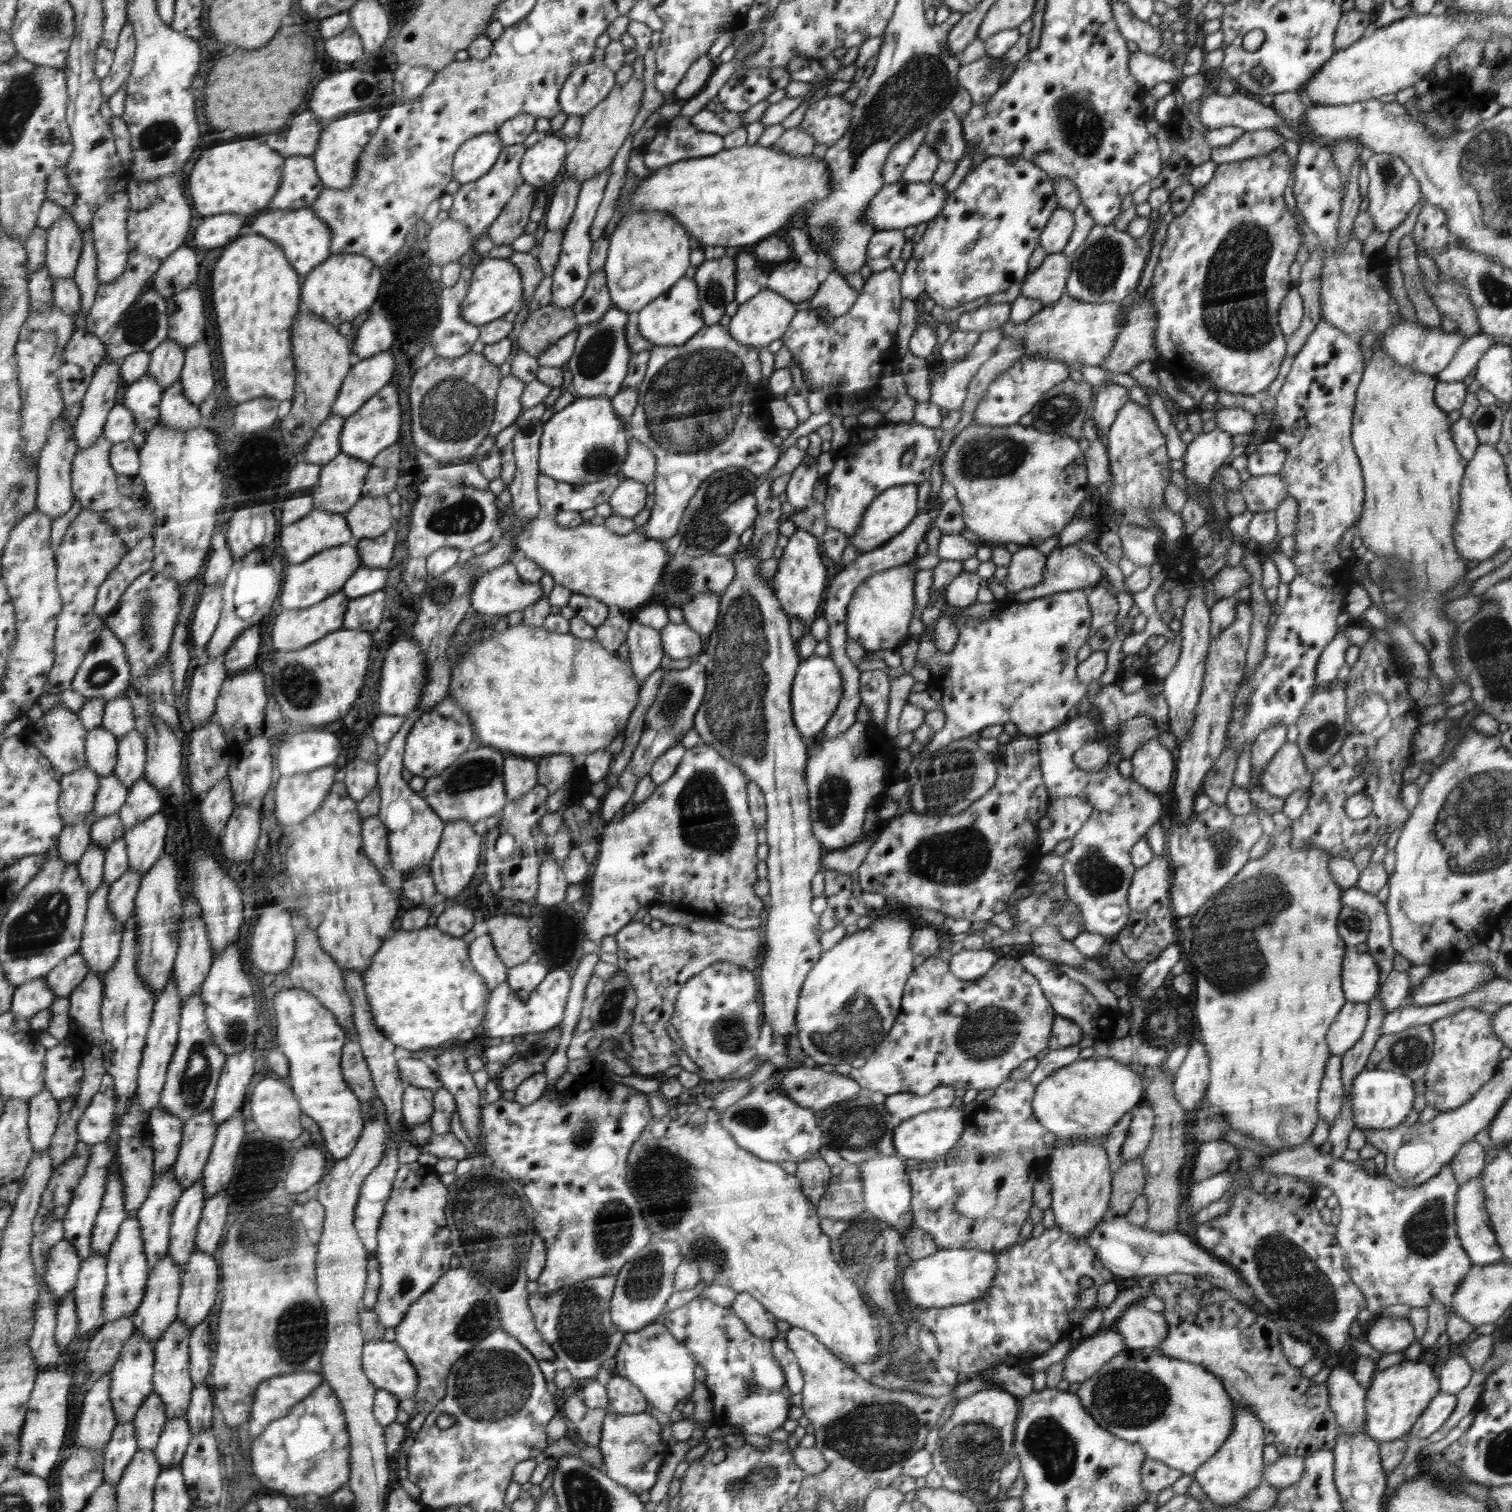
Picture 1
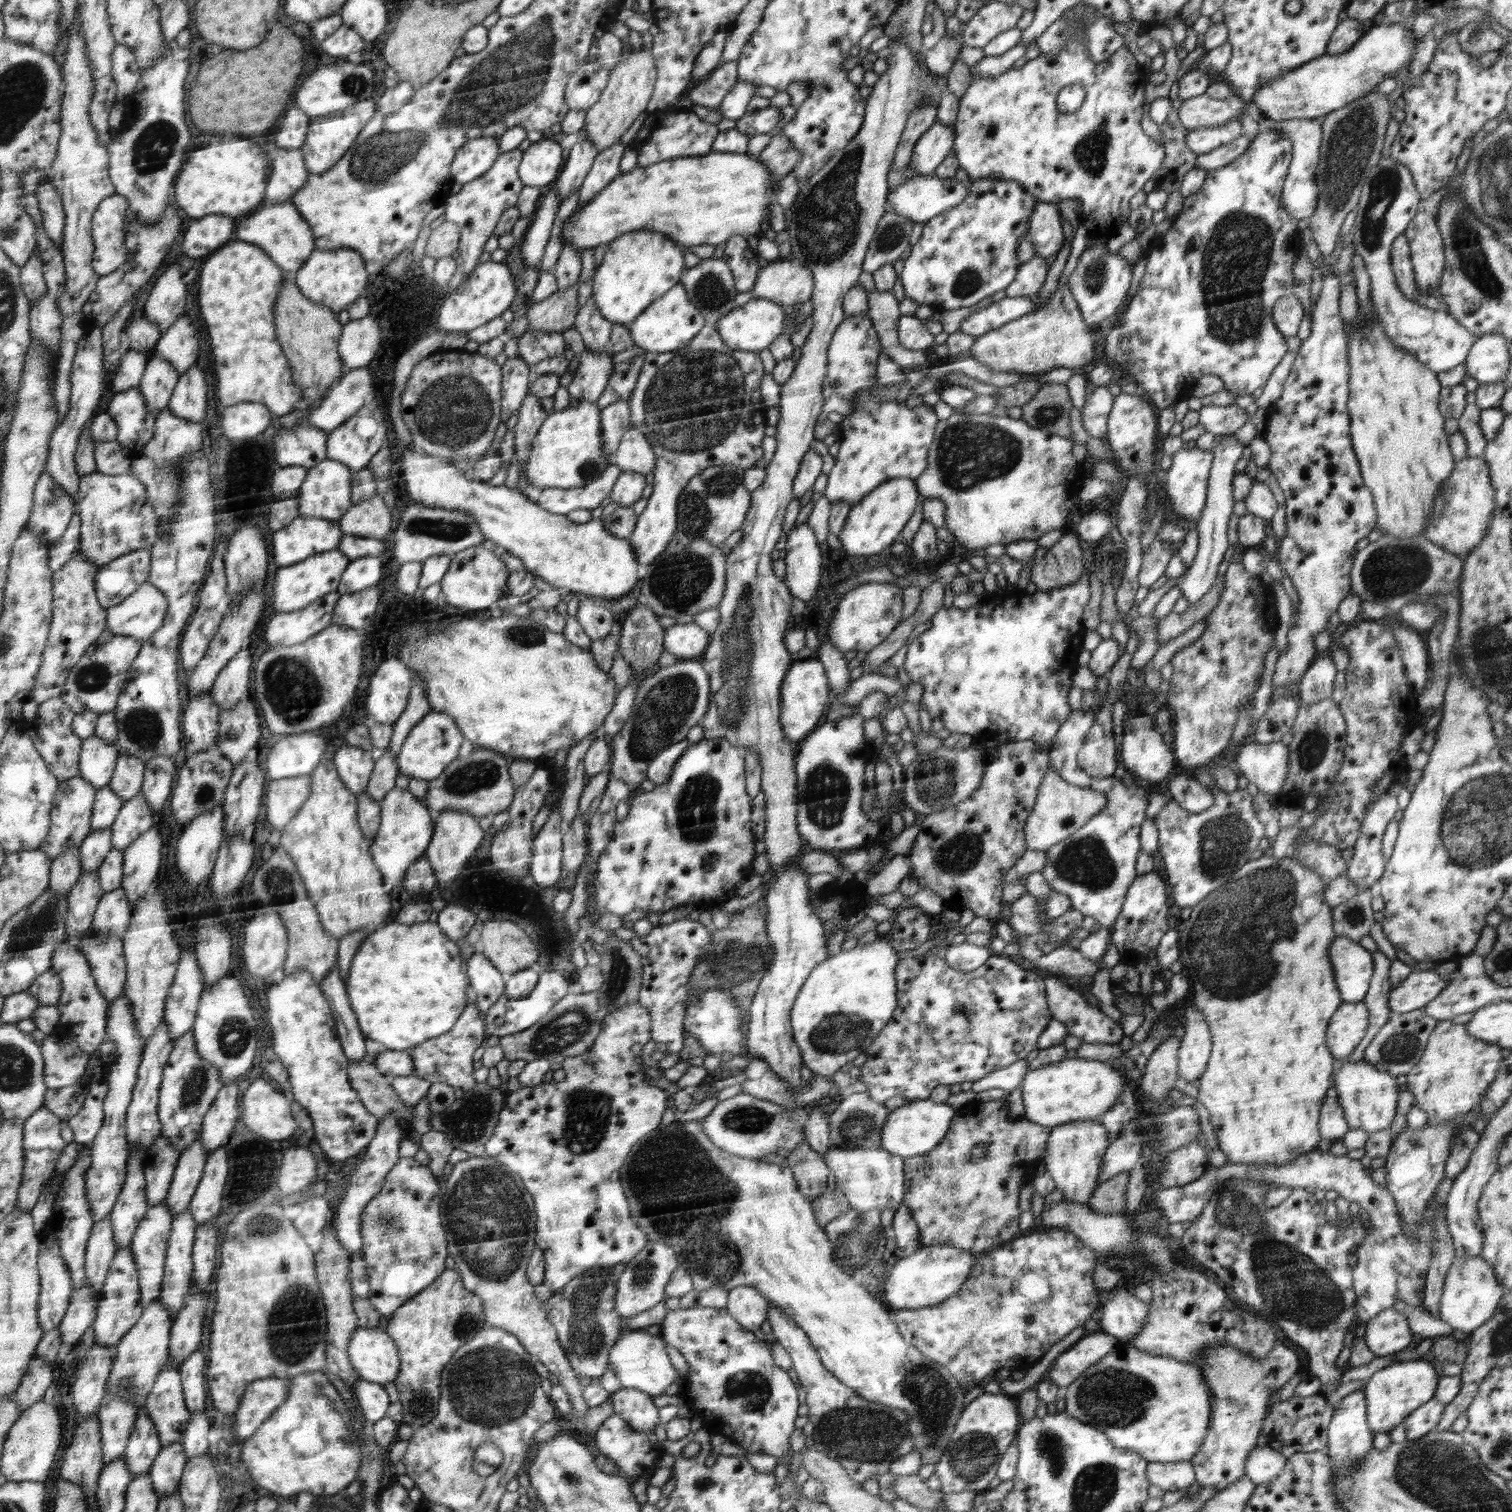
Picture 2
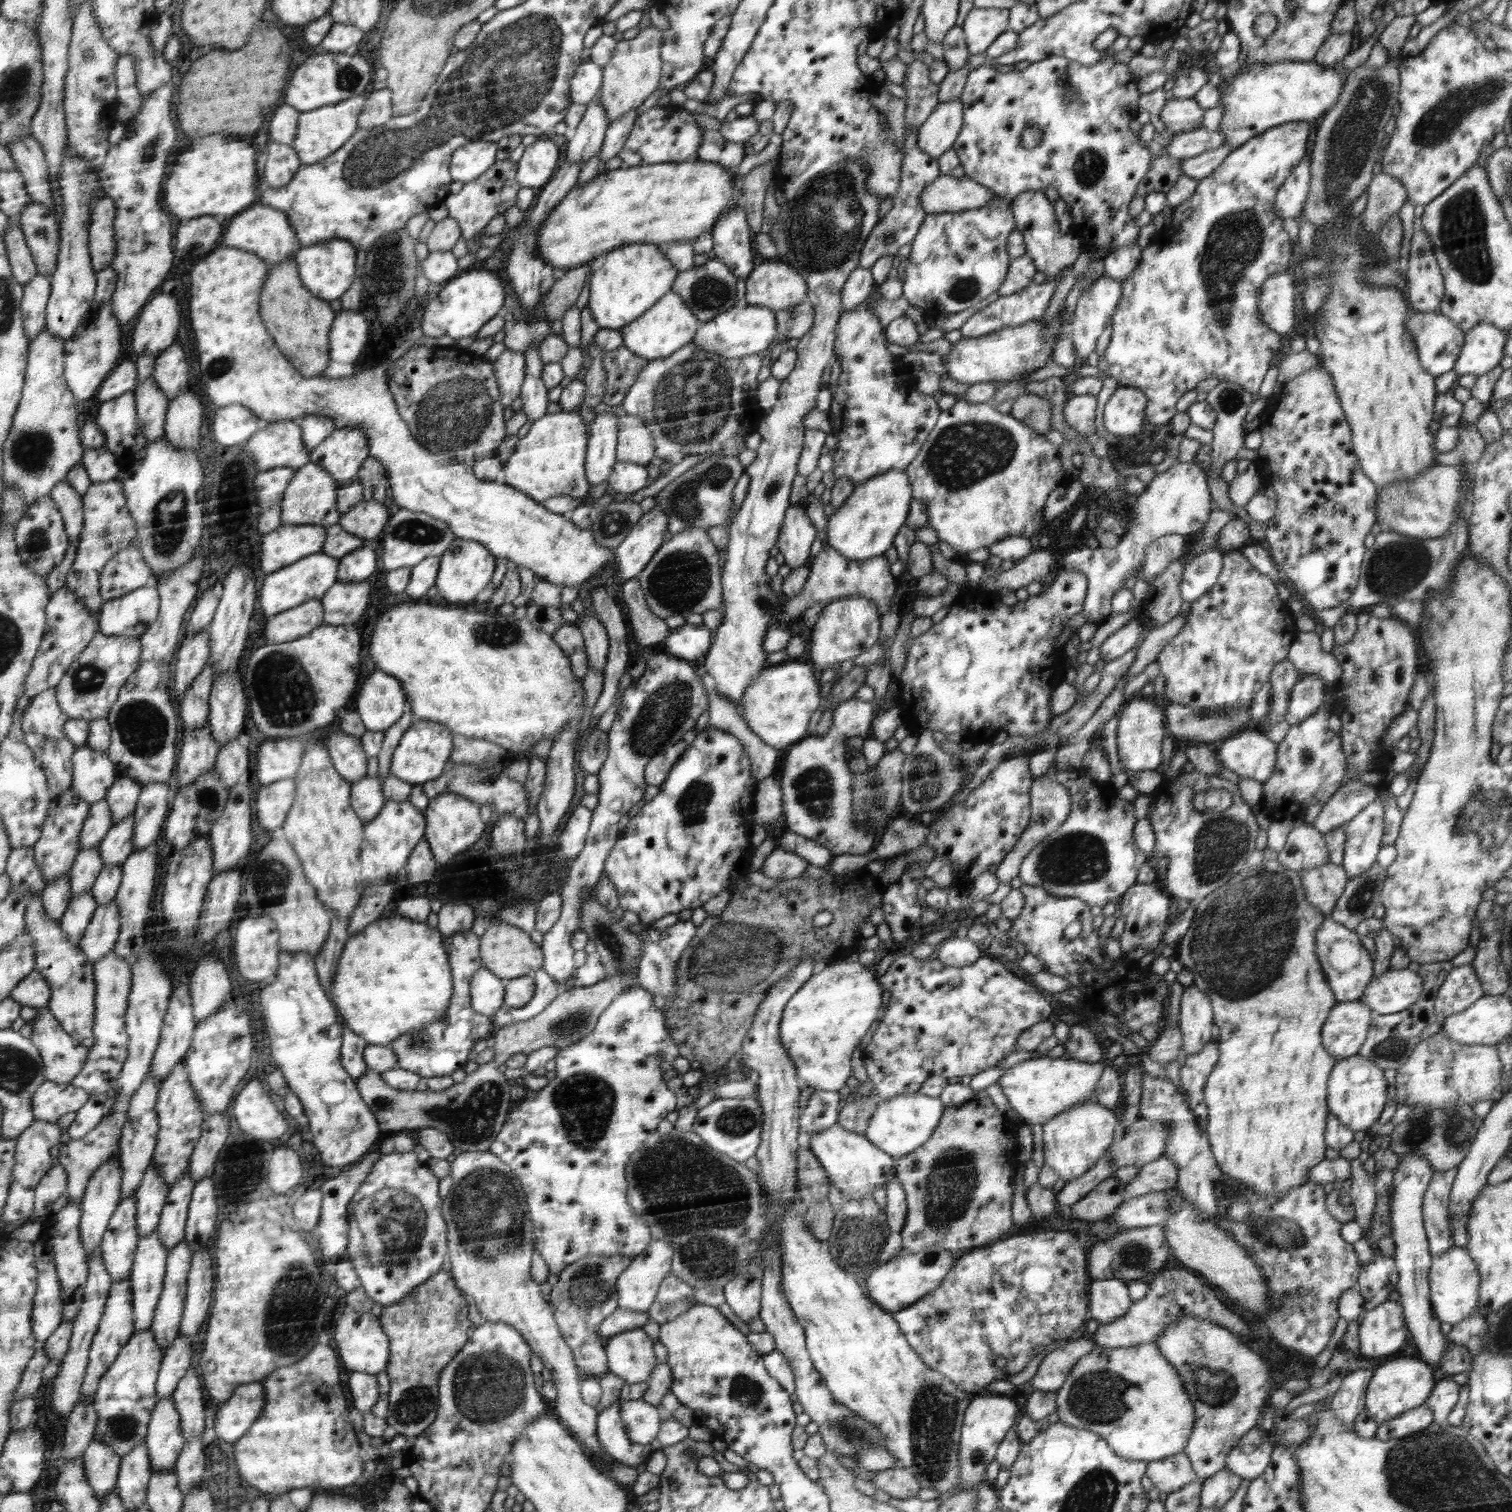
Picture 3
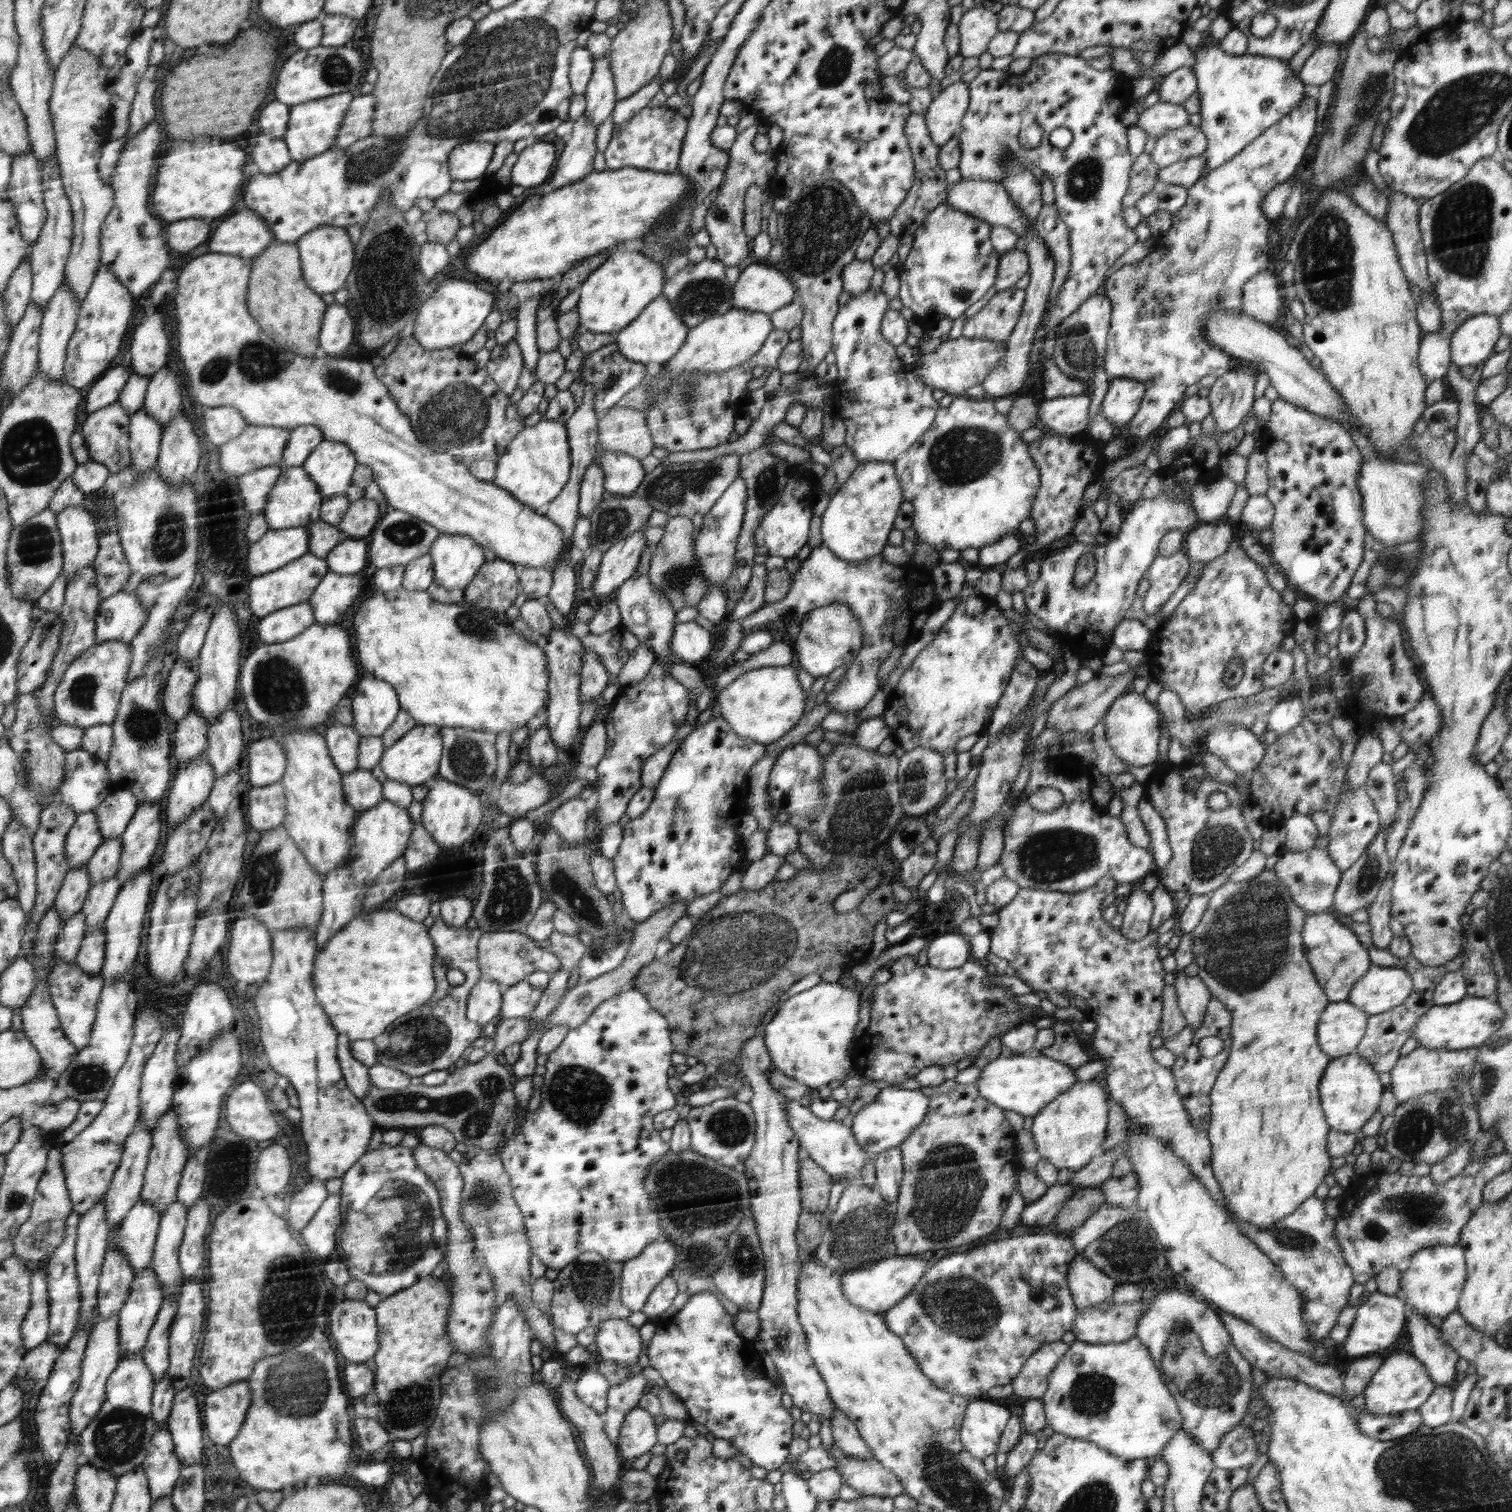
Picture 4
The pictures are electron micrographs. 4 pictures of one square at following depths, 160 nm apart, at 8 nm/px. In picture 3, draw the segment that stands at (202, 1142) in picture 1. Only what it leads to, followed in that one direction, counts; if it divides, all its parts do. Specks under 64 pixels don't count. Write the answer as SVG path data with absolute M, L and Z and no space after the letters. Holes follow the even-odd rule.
M187 1169L181 1180L169 1188L168 1200L161 1212L161 1224L157 1226L158 1238L161 1238L168 1251L183 1240L188 1205L195 1184L196 1182L189 1177L189 1169Z

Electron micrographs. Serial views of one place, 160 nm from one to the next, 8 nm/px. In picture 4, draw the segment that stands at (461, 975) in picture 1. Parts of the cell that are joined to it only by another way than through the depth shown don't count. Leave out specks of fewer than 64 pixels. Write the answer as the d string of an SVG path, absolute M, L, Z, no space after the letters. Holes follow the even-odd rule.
M379 908L370 913L357 914L354 920L346 925L346 930L326 941L326 945L318 954L318 970L313 970L314 986L318 986L318 1002L326 1006L326 1014L330 1014L330 1022L338 1034L350 1039L373 1040L386 1032L388 1024L396 1018L408 1015L435 993L436 983L432 976L432 965L436 949L434 941L420 921L403 915L397 908L386 910Z

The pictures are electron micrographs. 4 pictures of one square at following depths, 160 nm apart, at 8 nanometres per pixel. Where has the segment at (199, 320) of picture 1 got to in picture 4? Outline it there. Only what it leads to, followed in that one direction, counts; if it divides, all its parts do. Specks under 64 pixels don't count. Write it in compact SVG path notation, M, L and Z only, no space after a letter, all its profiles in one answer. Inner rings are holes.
M168 366L150 378L143 403L144 411L166 428L182 412L182 384Z

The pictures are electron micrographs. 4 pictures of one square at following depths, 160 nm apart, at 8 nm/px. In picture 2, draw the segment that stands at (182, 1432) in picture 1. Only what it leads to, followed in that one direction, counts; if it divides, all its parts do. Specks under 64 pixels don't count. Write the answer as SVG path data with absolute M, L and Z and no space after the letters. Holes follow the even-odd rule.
M182 1441L162 1446L159 1456L149 1470L153 1489L156 1490L160 1500L163 1496L170 1496L173 1492L177 1492L187 1460Z

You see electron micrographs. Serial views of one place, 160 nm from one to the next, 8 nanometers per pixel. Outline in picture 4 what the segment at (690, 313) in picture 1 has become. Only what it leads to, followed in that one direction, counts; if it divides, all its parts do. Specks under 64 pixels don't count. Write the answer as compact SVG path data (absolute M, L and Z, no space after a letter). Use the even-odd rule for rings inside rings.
M658 298L658 302L650 303L650 310L634 322L634 326L626 326L626 330L620 330L615 336L615 344L619 352L630 361L640 362L644 365L650 362L664 363L670 361L674 354L678 353L689 336L690 327L685 320L673 310L672 302L668 298Z

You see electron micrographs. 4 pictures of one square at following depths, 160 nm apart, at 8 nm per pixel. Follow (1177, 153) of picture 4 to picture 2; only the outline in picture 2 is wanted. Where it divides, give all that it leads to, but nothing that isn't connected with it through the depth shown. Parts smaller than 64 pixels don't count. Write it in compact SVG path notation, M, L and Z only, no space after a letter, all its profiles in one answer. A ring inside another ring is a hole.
M1230 119L1226 124L1215 125L1212 127L1201 127L1192 129L1186 135L1186 146L1196 154L1204 154L1236 140L1241 134L1241 122L1236 119Z

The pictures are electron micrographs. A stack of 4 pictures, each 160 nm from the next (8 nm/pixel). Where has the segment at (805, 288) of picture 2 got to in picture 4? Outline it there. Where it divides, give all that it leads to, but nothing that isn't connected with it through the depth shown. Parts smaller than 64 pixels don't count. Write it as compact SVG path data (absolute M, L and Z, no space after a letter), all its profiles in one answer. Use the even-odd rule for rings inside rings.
M754 262L741 271L734 284L733 305L735 309L771 314L790 304L796 296L792 279L788 280L778 268L766 268Z

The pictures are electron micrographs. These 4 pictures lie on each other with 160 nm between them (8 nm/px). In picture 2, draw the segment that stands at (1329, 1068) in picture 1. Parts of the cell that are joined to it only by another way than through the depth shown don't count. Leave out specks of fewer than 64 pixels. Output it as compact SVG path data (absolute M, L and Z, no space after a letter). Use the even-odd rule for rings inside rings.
M1330 1079L1330 1089L1326 1092L1320 1109L1319 1131L1321 1138L1327 1138L1334 1142L1342 1140L1344 1134L1348 1132L1349 1124L1346 1122L1342 1107L1339 1105L1334 1079Z

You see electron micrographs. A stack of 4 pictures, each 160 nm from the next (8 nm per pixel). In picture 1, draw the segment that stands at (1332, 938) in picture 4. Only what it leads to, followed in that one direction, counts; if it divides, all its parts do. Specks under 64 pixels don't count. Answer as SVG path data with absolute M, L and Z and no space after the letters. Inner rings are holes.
M1348 947L1342 961L1341 985L1347 1002L1368 1002L1380 987L1383 976L1368 953Z

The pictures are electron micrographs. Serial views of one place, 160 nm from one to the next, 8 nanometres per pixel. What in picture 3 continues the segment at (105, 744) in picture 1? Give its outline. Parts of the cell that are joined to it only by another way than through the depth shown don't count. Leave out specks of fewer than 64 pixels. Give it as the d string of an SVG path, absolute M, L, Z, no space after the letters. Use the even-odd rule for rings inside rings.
M88 744L76 748L72 756L74 796L92 805L104 799L117 779L114 763L106 751L96 750Z

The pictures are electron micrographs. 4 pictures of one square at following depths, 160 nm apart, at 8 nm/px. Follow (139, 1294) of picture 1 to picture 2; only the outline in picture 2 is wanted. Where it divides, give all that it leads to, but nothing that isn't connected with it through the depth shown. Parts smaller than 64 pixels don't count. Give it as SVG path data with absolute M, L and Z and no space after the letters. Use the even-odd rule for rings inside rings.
M132 1244L117 1251L114 1261L111 1263L110 1273L105 1286L100 1291L97 1316L92 1324L95 1334L96 1344L110 1349L116 1349L121 1339L135 1325L142 1315L142 1303L140 1303L140 1284L138 1283L138 1273L136 1270L135 1258L132 1251Z

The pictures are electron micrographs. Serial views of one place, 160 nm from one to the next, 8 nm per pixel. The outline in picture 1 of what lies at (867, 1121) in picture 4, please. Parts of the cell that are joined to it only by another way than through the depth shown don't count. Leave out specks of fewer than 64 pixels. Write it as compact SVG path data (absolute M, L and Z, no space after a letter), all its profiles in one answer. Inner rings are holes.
M948 1107L929 1110L916 1117L901 1120L893 1130L895 1154L906 1159L931 1159L949 1153L958 1142L965 1127L965 1114L962 1108Z

